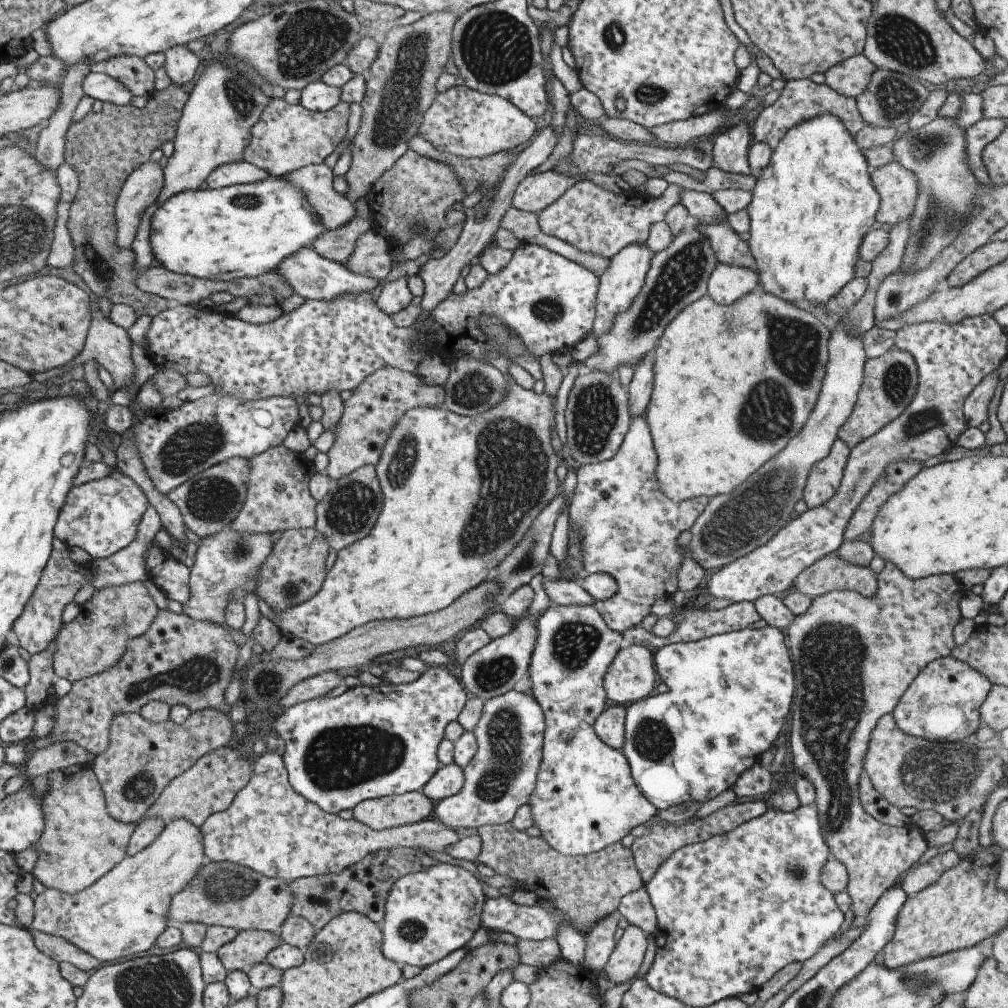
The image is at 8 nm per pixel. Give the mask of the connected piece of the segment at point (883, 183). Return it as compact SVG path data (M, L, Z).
M891 161L869 173L871 184L879 197L874 220L889 226L907 220L917 196L916 176L897 161Z

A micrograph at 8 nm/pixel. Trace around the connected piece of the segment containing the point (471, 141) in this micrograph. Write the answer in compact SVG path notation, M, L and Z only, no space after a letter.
M462 85L437 93L420 118L418 134L436 151L453 157L483 158L513 150L533 137L538 122L526 117L507 99Z

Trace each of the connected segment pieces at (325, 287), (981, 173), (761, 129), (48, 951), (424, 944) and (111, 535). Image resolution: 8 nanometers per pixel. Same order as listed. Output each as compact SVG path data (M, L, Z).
M301 247L300 251L290 254L277 264L274 270L290 286L293 294L304 299L331 300L342 294L352 294L373 290L377 278L354 275L341 263L334 263L319 256L311 247Z
M981 117L965 131L968 165L976 180L986 188L993 188L992 182L984 169L980 154L981 149L1003 132L1007 120L1002 118Z
M810 79L786 80L777 99L766 108L763 108L750 127L751 144L764 143L773 152L783 135L799 123L819 117L820 115L833 115L842 122L845 130L853 136L863 128L864 120L861 118L853 96L839 94L827 85L818 85Z
M38 930L31 931L31 936L35 948L55 962L72 964L76 969L83 972L89 972L93 968L98 969L102 965L96 958L83 952L83 950L79 950L64 938L42 933Z
M437 863L429 870L398 877L389 889L384 902L384 915L379 922L382 934L380 951L383 956L399 966L424 968L446 957L450 952L465 947L466 942L481 928L480 914L486 897L479 882L469 871L445 863Z
M115 468L103 478L72 486L67 491L52 535L67 547L77 546L92 559L102 559L124 549L136 538L140 518L148 505L141 488Z

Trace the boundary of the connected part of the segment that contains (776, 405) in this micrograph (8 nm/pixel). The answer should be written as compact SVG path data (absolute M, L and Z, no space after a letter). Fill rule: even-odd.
M753 290L740 296L730 305L718 305L707 294L683 307L675 315L657 339L651 352L652 389L650 399L644 412L644 421L648 426L652 447L656 456L654 475L661 492L675 502L686 501L695 497L711 498L729 494L736 489L750 474L777 454L795 436L803 426L813 408L824 375L824 364L827 358L826 342L830 330L819 321L820 315L815 312L797 308L783 299L765 291Z

